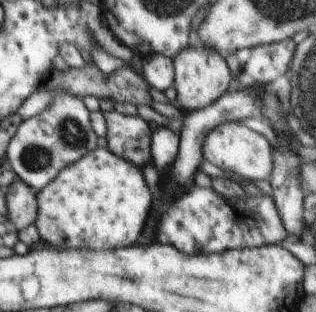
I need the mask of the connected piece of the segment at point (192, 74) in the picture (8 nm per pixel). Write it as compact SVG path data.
M200 45L200 47L187 46L173 58L173 65L175 73L173 86L176 89L175 101L184 113L204 109L230 89L230 82L233 78L232 71L226 63L226 57L220 55L214 49L208 49L204 45Z

